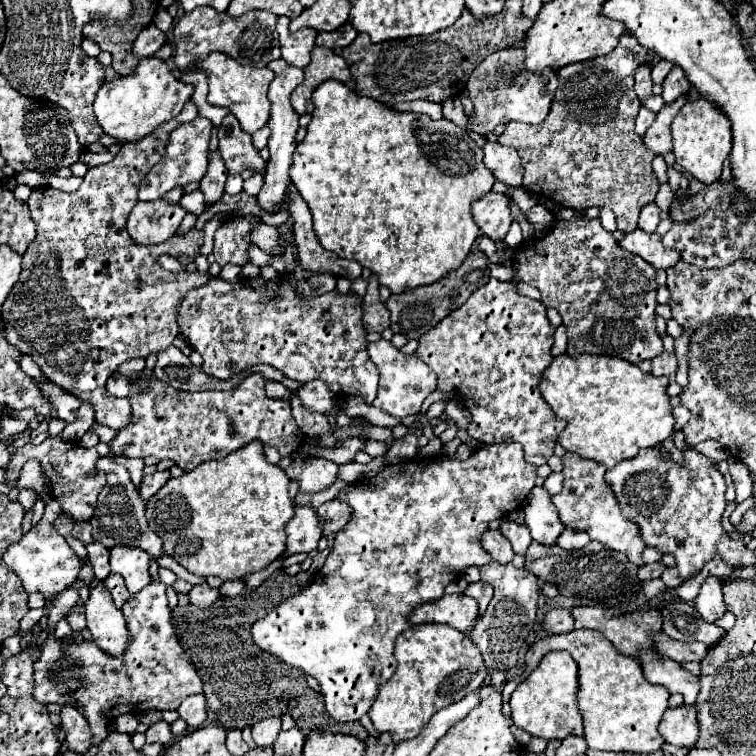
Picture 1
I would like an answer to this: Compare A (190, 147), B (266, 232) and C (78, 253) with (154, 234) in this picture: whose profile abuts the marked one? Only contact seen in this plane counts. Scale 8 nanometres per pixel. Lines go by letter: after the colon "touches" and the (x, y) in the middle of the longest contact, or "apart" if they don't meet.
A: touches (150, 200)
B: apart
C: touches (128, 232)

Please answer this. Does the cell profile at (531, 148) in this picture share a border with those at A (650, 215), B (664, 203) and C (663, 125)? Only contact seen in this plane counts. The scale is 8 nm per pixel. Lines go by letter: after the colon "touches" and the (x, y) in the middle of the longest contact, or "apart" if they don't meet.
A: touches (640, 210)
B: touches (657, 192)
C: touches (645, 147)

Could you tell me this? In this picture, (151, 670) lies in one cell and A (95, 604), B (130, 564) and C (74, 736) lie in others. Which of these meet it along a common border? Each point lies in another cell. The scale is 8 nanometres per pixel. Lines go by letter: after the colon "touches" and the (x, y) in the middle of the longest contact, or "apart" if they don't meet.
A: touches (127, 639)
B: touches (142, 588)
C: touches (89, 726)

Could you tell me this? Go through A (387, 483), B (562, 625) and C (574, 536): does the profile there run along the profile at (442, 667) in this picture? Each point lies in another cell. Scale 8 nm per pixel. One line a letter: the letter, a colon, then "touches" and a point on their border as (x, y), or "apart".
A: touches (393, 671)
B: apart
C: apart

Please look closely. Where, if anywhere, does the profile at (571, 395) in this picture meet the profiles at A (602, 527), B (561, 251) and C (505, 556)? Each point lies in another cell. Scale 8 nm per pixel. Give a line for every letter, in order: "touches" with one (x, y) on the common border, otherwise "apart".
A: touches (588, 458)
B: touches (601, 354)
C: apart

